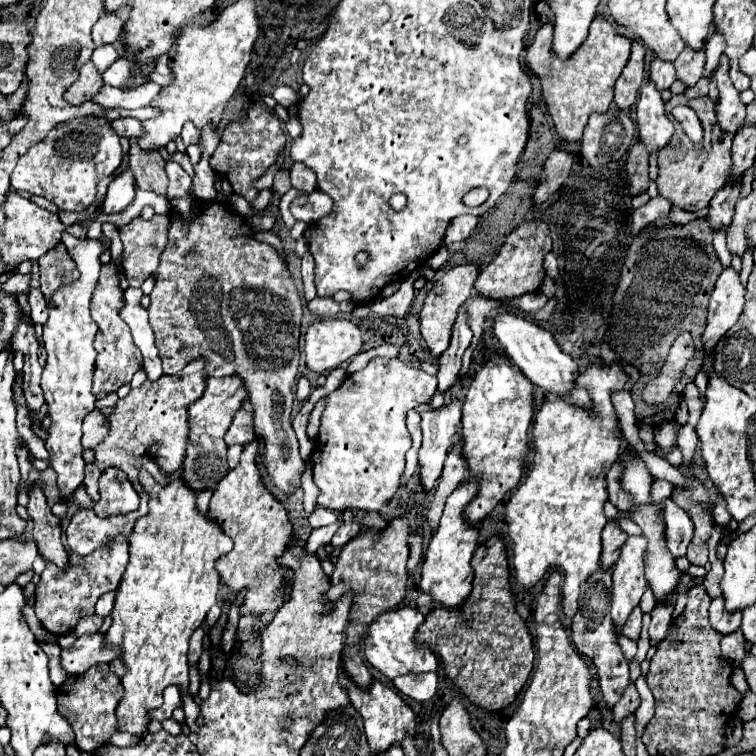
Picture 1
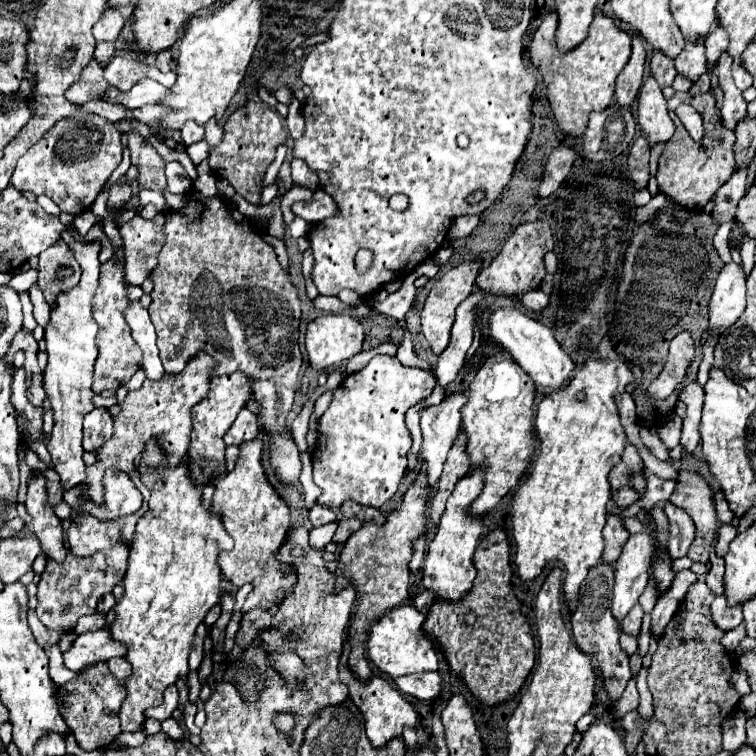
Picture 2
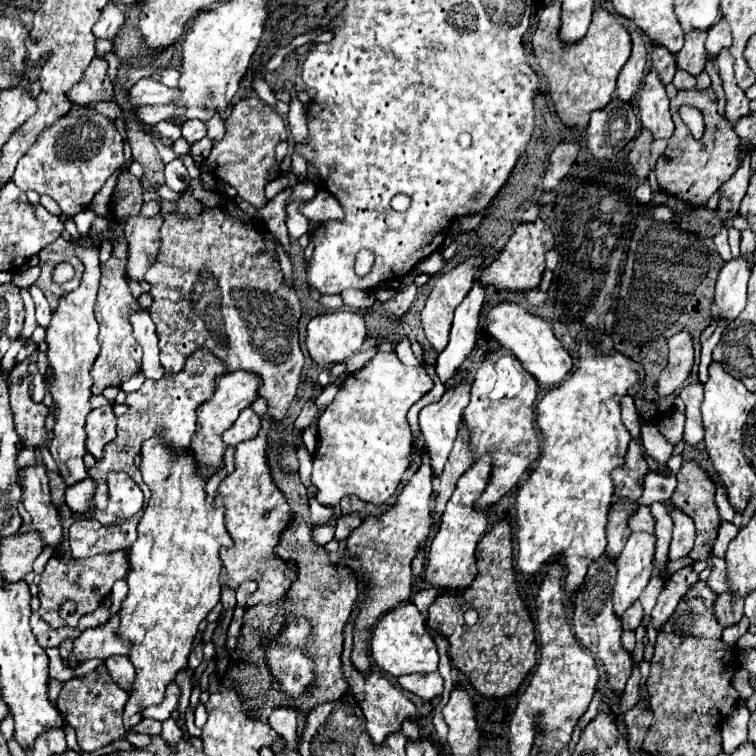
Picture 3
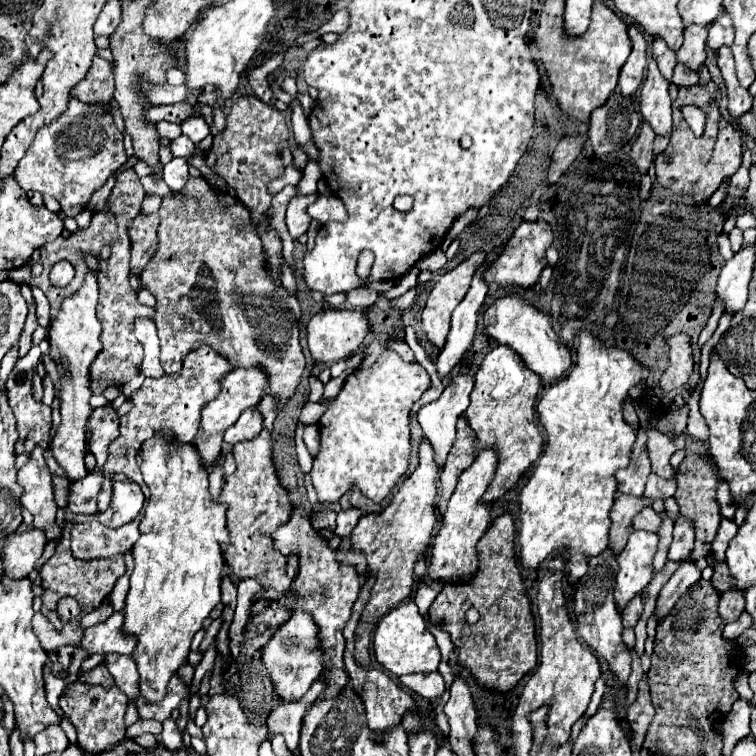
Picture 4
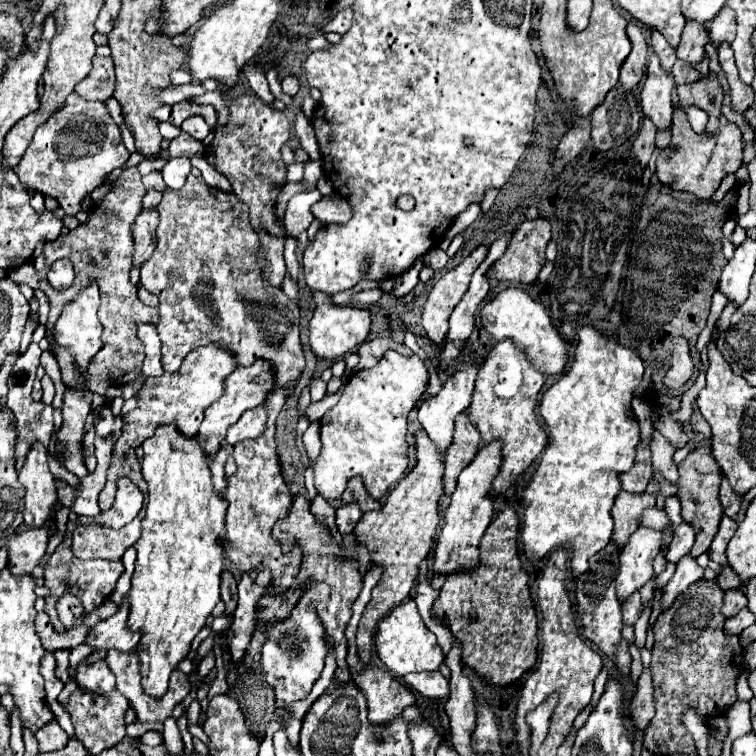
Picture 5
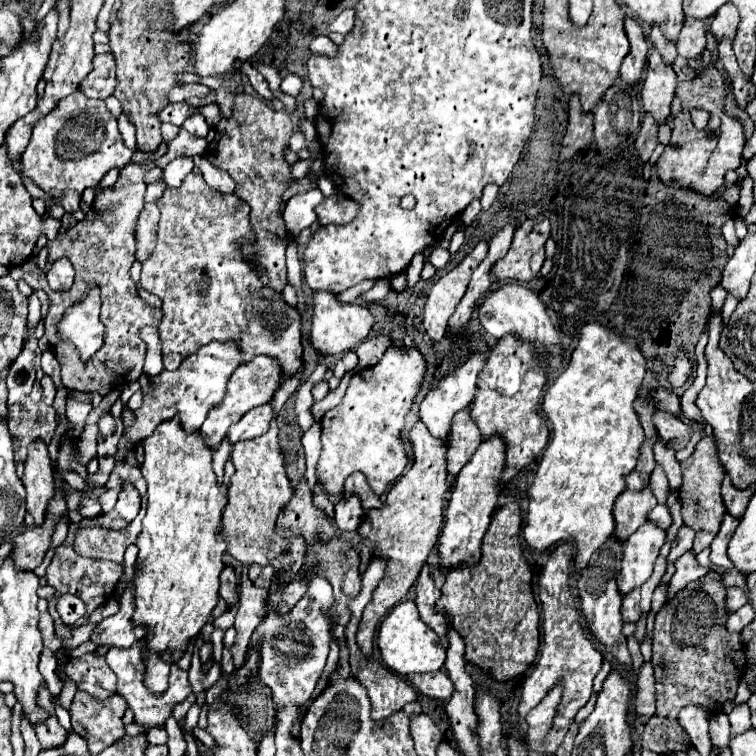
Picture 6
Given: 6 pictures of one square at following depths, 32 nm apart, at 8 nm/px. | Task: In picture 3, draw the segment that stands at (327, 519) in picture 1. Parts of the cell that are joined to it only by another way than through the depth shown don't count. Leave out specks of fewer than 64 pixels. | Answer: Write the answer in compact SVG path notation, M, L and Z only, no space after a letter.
M312 496L309 500L309 507L310 520L312 524L325 522L334 514L332 509L319 504L314 496Z

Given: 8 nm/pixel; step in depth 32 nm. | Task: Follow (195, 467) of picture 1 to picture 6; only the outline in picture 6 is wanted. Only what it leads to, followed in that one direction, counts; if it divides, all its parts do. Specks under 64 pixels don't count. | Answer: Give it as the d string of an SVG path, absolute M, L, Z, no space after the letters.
M256 356L252 362L238 366L236 372L228 380L226 398L216 408L212 408L212 412L208 414L208 418L204 420L204 424L200 428L200 432L206 438L206 444L210 448L216 448L220 444L220 440L228 434L228 428L230 428L232 422L240 420L240 416L244 416L244 412L248 412L250 408L256 408L256 406L272 400L272 396L278 390L280 382L282 382L280 380L280 362L276 362L276 358Z

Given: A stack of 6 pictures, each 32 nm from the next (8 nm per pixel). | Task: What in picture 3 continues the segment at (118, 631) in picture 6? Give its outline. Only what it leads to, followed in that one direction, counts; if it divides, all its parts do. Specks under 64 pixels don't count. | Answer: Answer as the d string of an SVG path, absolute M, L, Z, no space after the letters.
M112 616L106 624L88 628L80 634L80 638L74 642L74 650L68 656L70 668L76 668L84 660L90 658L108 658L112 654L128 654L132 650L132 644L128 640L120 640L116 636L116 624L120 624L120 616Z

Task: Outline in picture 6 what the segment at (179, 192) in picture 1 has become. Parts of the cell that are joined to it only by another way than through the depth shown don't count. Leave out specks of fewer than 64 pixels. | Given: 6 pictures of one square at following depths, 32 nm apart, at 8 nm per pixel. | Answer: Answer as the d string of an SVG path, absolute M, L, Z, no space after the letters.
M188 156L172 160L172 162L164 168L164 180L166 180L166 184L168 184L168 186L178 186L178 184L184 180L184 176L186 176L188 172L192 172L192 168L194 168L194 160L188 158Z

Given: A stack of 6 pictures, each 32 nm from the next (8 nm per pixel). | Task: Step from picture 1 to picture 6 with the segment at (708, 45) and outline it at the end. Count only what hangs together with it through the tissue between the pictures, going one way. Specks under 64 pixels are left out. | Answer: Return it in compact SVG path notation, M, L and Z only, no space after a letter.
M722 4L720 12L716 12L716 16L710 22L710 30L714 32L714 36L720 38L734 38L736 36L736 28L738 28L740 16L736 12L736 8L732 8L732 4Z

